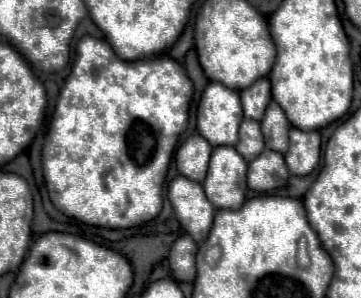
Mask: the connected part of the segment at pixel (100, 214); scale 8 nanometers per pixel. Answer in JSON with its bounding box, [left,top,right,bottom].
[42,37,192,229]

